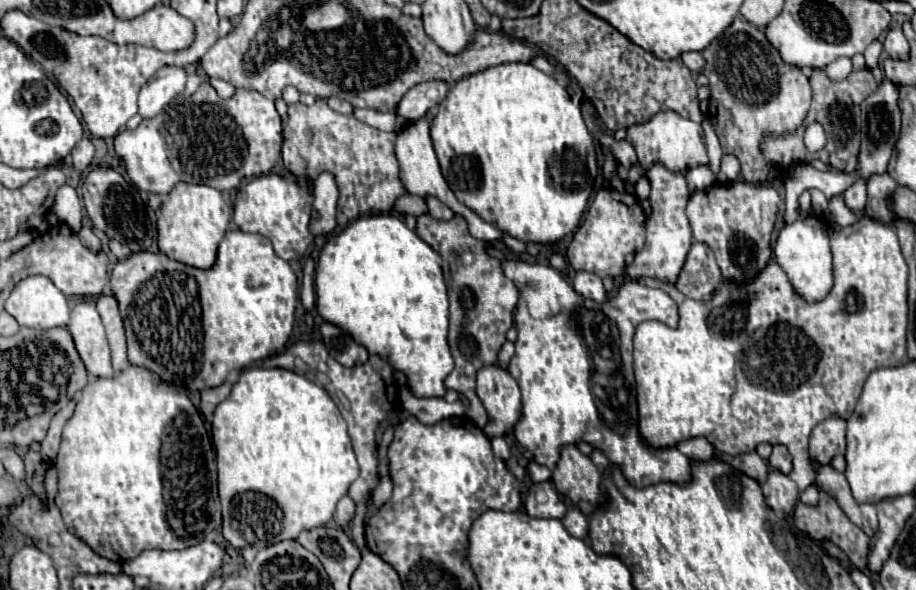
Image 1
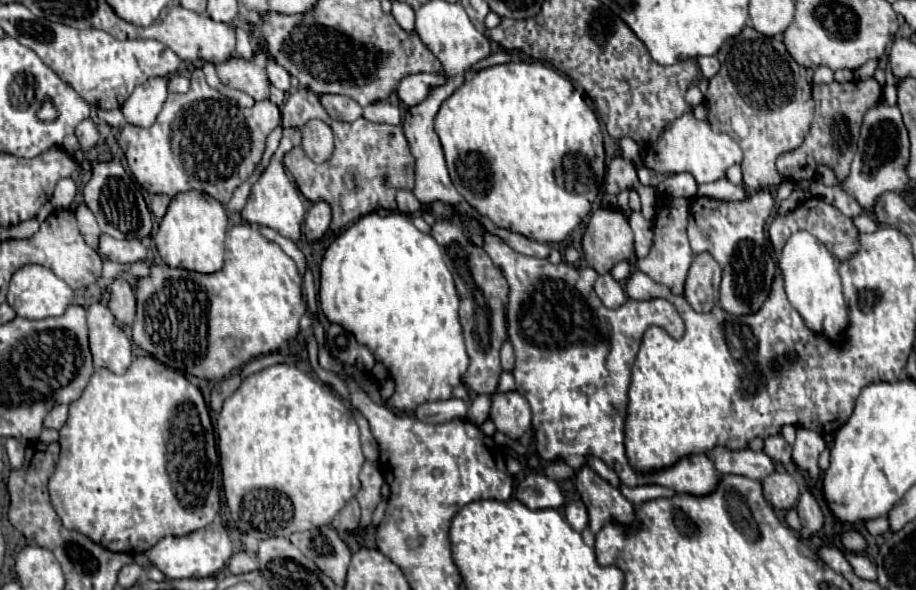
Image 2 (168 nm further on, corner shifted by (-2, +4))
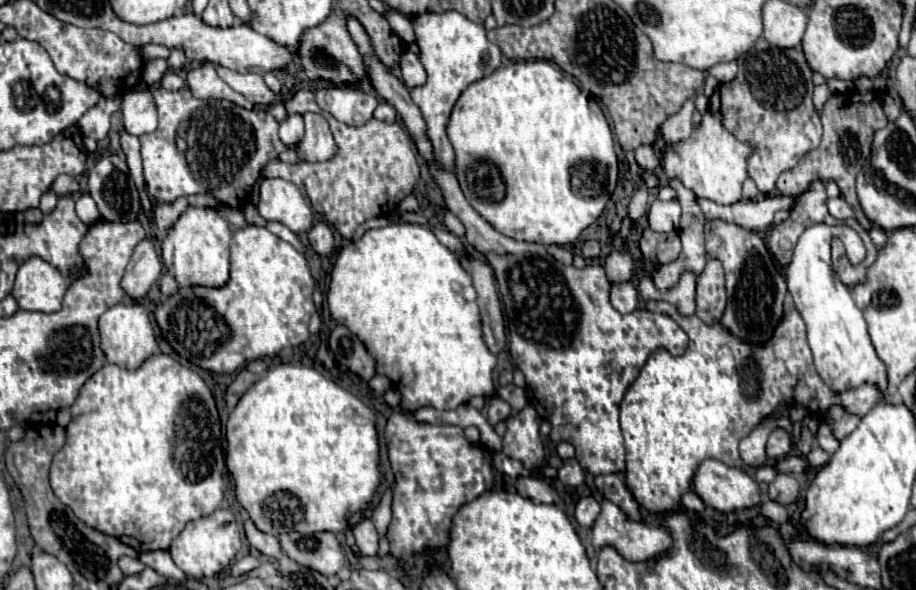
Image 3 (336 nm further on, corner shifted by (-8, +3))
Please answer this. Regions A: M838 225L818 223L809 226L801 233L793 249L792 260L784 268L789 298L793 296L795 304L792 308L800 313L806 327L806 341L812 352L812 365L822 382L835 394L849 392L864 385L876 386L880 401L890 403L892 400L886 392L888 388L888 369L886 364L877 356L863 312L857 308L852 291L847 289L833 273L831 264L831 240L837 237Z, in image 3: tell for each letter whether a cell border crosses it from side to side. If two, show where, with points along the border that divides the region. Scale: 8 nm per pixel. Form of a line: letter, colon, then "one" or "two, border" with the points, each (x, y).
A: one

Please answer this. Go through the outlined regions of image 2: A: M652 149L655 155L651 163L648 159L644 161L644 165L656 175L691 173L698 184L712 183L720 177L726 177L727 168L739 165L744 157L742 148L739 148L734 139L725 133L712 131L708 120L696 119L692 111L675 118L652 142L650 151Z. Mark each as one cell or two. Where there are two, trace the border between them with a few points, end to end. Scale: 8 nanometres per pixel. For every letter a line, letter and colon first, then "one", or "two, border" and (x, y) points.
A: one

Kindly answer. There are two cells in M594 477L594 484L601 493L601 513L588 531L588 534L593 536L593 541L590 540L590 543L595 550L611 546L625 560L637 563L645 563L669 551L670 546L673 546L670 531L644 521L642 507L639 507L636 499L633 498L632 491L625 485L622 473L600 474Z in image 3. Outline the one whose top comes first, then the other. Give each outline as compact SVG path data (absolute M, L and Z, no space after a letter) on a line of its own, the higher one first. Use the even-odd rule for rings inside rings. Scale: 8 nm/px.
M622 473L600 474L594 476L595 486L601 493L601 499L609 500L615 504L632 522L644 521L642 507L639 507L636 499L633 498L632 491L625 485Z
M601 499L601 513L595 519L595 523L589 529L588 534L593 536L591 545L595 550L611 546L615 548L620 556L630 562L645 563L658 557L658 555L669 551L670 546L673 546L673 537L670 531L666 528L660 528L657 525L649 524L648 522L632 522L627 519L627 516L615 504L609 500Z

